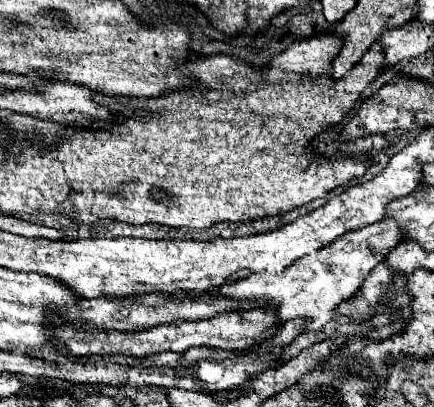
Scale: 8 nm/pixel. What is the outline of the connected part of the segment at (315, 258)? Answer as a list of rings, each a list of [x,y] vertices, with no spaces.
[[[385,219],[381,223],[373,223],[369,227],[361,227],[357,231],[349,231],[337,239],[337,243],[329,243],[329,247],[321,247],[321,251],[315,251],[311,255],[301,257],[297,263],[289,267],[293,277],[285,279],[283,275],[275,273],[255,273],[245,279],[237,279],[231,283],[223,283],[221,287],[213,287],[209,291],[199,293],[185,293],[177,291],[171,293],[171,297],[179,299],[233,299],[233,301],[265,301],[265,307],[273,307],[277,311],[277,317],[281,321],[289,321],[295,317],[303,317],[305,325],[301,333],[319,331],[327,325],[333,311],[341,301],[351,299],[363,279],[373,271],[375,265],[379,265],[385,255],[401,243],[399,227],[393,219]]]

